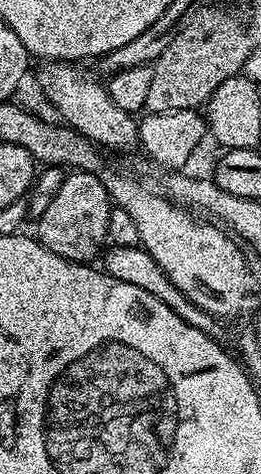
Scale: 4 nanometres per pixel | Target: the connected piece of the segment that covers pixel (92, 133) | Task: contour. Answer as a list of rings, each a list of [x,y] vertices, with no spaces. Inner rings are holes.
[[[46,61],[41,66],[42,68],[38,71],[38,87],[46,94],[47,101],[58,110],[57,118],[65,126],[80,132],[84,138],[102,149],[108,147],[112,151],[126,151],[129,147],[137,148],[139,146],[139,120],[131,112],[120,109],[120,105],[116,105],[116,101],[110,99],[105,86],[101,82],[98,84],[82,68],[85,66],[75,65],[70,61]]]

